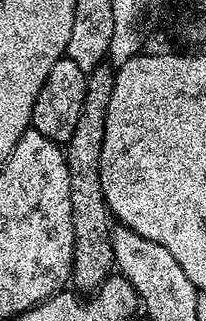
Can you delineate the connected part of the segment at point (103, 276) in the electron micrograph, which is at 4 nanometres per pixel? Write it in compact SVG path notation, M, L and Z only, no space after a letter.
M107 61L87 73L85 105L81 105L81 117L73 129L73 137L69 137L65 145L69 169L69 209L73 209L75 246L70 282L79 293L98 292L115 267L111 240L113 216L101 189L101 149L105 145L105 117L109 113L109 97L113 97L115 73L116 68Z

